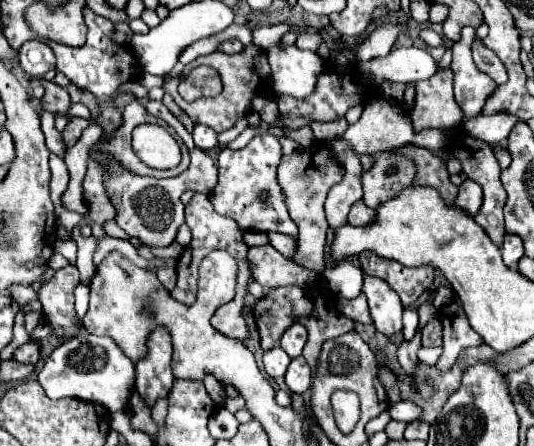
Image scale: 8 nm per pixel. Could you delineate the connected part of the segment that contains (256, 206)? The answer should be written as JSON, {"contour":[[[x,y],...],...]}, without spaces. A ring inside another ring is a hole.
{"contour":[[[269,133],[253,137],[249,145],[243,149],[237,151],[223,149],[219,153],[219,163],[217,163],[219,167],[217,189],[221,191],[213,189],[213,197],[209,197],[213,207],[219,209],[219,213],[223,213],[225,217],[235,219],[247,231],[277,231],[295,237],[297,225],[287,213],[285,195],[277,181],[277,165],[281,163],[281,155],[283,153],[279,141]],[[261,193],[269,193],[265,203],[261,201]]]}

